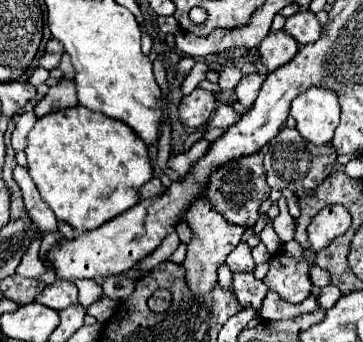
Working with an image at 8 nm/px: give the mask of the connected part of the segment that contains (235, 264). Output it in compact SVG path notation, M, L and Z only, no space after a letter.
M246 229L244 239L236 245L236 249L232 251L232 255L228 255L226 265L230 267L232 273L236 273L236 271L252 271L252 269L256 267L252 255L250 255L250 247L248 247L248 243L246 243L246 239L248 239L252 233L254 233L254 229Z

